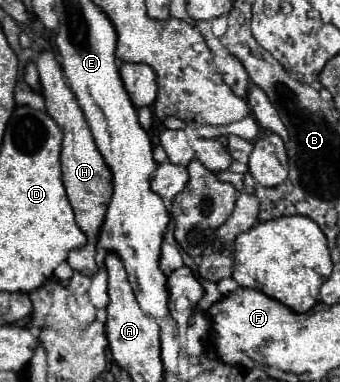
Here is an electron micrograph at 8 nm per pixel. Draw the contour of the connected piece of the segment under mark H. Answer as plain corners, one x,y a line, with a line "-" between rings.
43,52
37,58
37,68
39,68
39,78
41,78
41,94
45,98
47,110
53,116
53,120
63,128
63,150
61,150
61,170
63,170
63,184
67,190
67,198
73,206
75,212
75,222
77,226
83,230
83,234
87,236
87,244
71,250
67,264
83,274
95,274
97,272
97,264
95,264
95,252
97,252
97,236
99,236
99,228
103,224
105,218
105,210
107,204
111,200
113,194
113,182
111,182
111,172
101,156
101,152
97,150
89,124
83,116
81,106
77,104
75,94
71,92
71,88
65,84
63,72
59,62
55,60
53,52

